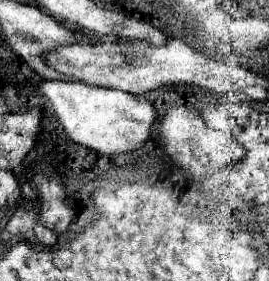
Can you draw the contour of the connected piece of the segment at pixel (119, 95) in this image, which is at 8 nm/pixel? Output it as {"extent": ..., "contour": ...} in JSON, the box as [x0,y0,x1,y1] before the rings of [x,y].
{"extent":[29,81,157,155],"contour":[[[43,81],[29,91],[29,97],[41,97],[53,107],[57,121],[73,143],[109,155],[139,149],[149,139],[151,125],[157,117],[153,105],[145,99],[137,99],[135,95],[117,89],[89,87],[75,81]]]}

